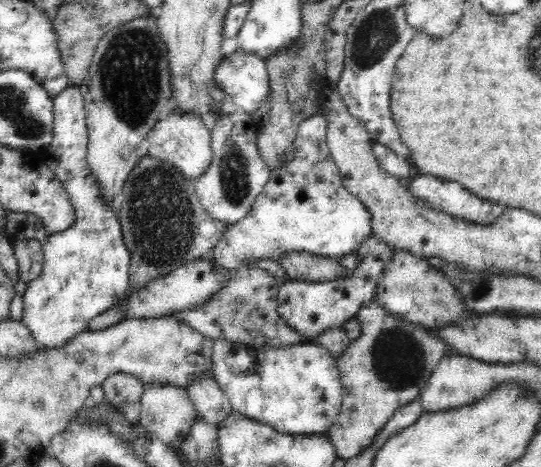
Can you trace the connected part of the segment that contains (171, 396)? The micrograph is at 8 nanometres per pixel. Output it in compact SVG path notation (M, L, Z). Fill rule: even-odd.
M143 383L144 392L141 398L141 416L139 424L155 436L156 440L178 450L186 440L188 433L197 418L193 403L182 388L172 385Z

